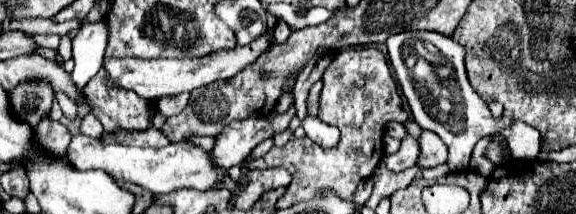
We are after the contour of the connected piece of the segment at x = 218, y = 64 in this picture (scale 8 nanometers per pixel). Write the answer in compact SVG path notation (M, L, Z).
M268 34L260 36L246 46L236 46L234 50L216 52L212 56L204 56L198 60L140 60L140 58L104 58L104 68L108 74L128 90L134 90L144 100L158 100L162 96L192 92L198 86L206 86L214 80L226 80L246 68L268 48Z

